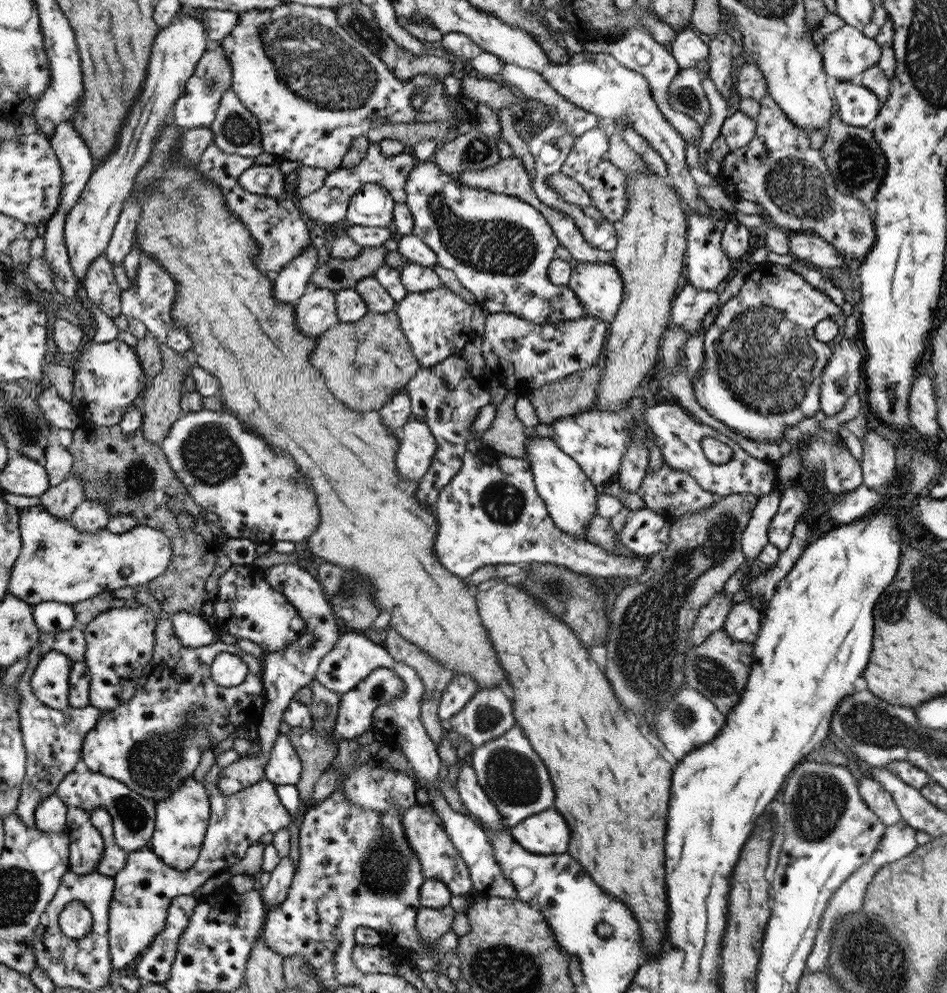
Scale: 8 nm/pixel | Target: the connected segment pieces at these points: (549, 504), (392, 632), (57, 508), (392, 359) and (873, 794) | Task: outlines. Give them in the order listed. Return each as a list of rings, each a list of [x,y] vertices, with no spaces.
[[[526,434],[526,459],[530,463],[530,468],[534,475],[534,486],[538,496],[542,498],[542,502],[546,505],[549,515],[553,518],[556,526],[563,530],[566,534],[574,538],[587,538],[587,524],[591,522],[592,517],[596,512],[596,488],[591,480],[585,475],[585,472],[580,469],[580,466],[566,453],[560,451],[558,444],[550,438],[539,438]]]
[[[388,627],[385,629],[386,632],[386,646],[385,649],[401,663],[407,664],[410,668],[413,668],[418,676],[422,679],[423,685],[425,686],[425,695],[422,699],[421,706],[421,721],[424,725],[424,728],[428,731],[428,734],[431,736],[435,747],[438,747],[438,744],[441,741],[441,738],[444,734],[444,730],[441,727],[441,721],[438,718],[438,707],[440,698],[444,689],[448,686],[448,683],[456,675],[452,669],[445,669],[438,661],[435,661],[435,658],[425,650],[422,650],[419,646],[409,643],[404,637],[401,637],[395,628]]]
[[[70,473],[61,484],[48,488],[40,498],[40,505],[59,519],[70,519],[84,501],[84,486],[78,473]]]
[[[369,310],[356,322],[338,322],[317,338],[310,361],[326,378],[336,397],[363,413],[379,411],[422,367],[412,352],[396,310],[382,314]]]
[[[862,778],[859,793],[868,808],[886,825],[892,826],[900,821],[901,814],[890,793],[872,778]]]

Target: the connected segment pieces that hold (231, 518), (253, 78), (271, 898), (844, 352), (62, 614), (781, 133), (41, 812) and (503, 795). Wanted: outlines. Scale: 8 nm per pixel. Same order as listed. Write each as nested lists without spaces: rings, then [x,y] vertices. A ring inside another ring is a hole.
[[[228,409],[184,413],[172,424],[162,449],[196,504],[218,516],[229,539],[295,543],[307,540],[318,528],[320,512],[314,490],[298,472],[294,458],[286,452],[274,452]]]
[[[285,3],[274,9],[240,13],[238,24],[220,43],[231,61],[231,90],[258,119],[263,152],[275,155],[279,161],[297,160],[304,166],[333,171],[341,167],[342,159],[354,140],[375,126],[443,122],[453,116],[444,90],[444,79],[418,74],[406,82],[398,80],[377,53],[339,24],[335,10],[330,8]],[[420,92],[426,92],[427,99],[417,109],[411,105],[411,100]]]
[[[290,855],[281,858],[279,864],[269,873],[271,877],[268,884],[258,887],[266,912],[270,912],[272,908],[280,908],[280,904],[286,900],[295,873],[294,862]]]
[[[845,337],[834,348],[831,359],[822,371],[820,410],[836,416],[846,400],[858,392],[862,354],[852,339]]]
[[[44,601],[34,605],[36,624],[42,633],[56,635],[78,626],[75,609],[60,601]]]
[[[767,95],[760,104],[754,138],[746,146],[725,156],[717,175],[717,184],[737,200],[761,204],[771,216],[771,222],[778,225],[778,228],[787,232],[808,232],[816,235],[832,243],[845,257],[863,260],[876,238],[876,221],[873,218],[872,206],[839,191],[821,153],[810,146],[809,132],[798,128],[774,99]]]
[[[54,794],[44,799],[35,812],[35,820],[38,822],[36,834],[64,831],[67,826],[68,811],[68,804],[59,796]]]
[[[518,725],[509,728],[502,736],[475,747],[472,768],[475,770],[477,781],[501,814],[507,827],[512,828],[529,816],[553,807],[554,786],[546,765]]]

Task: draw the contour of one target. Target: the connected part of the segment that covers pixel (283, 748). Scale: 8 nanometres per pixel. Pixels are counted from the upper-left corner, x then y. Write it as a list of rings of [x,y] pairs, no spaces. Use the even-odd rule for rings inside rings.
[[[282,733],[274,746],[265,766],[265,778],[275,784],[295,785],[300,780],[302,770],[296,749],[290,744],[287,735]]]

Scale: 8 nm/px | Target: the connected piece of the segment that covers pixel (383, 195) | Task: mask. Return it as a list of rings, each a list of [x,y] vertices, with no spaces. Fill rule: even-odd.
[[[368,183],[351,196],[345,219],[354,226],[387,228],[393,221],[395,203],[383,186]]]

